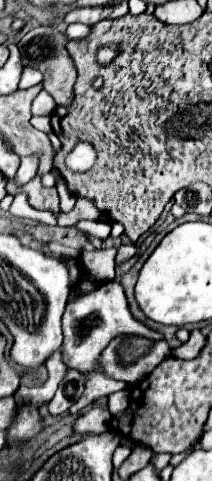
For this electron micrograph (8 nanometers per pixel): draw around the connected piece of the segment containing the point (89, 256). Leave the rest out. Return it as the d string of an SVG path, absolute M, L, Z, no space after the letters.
M115 248L111 250L93 250L83 252L79 262L87 274L95 276L97 280L113 280L115 278Z

